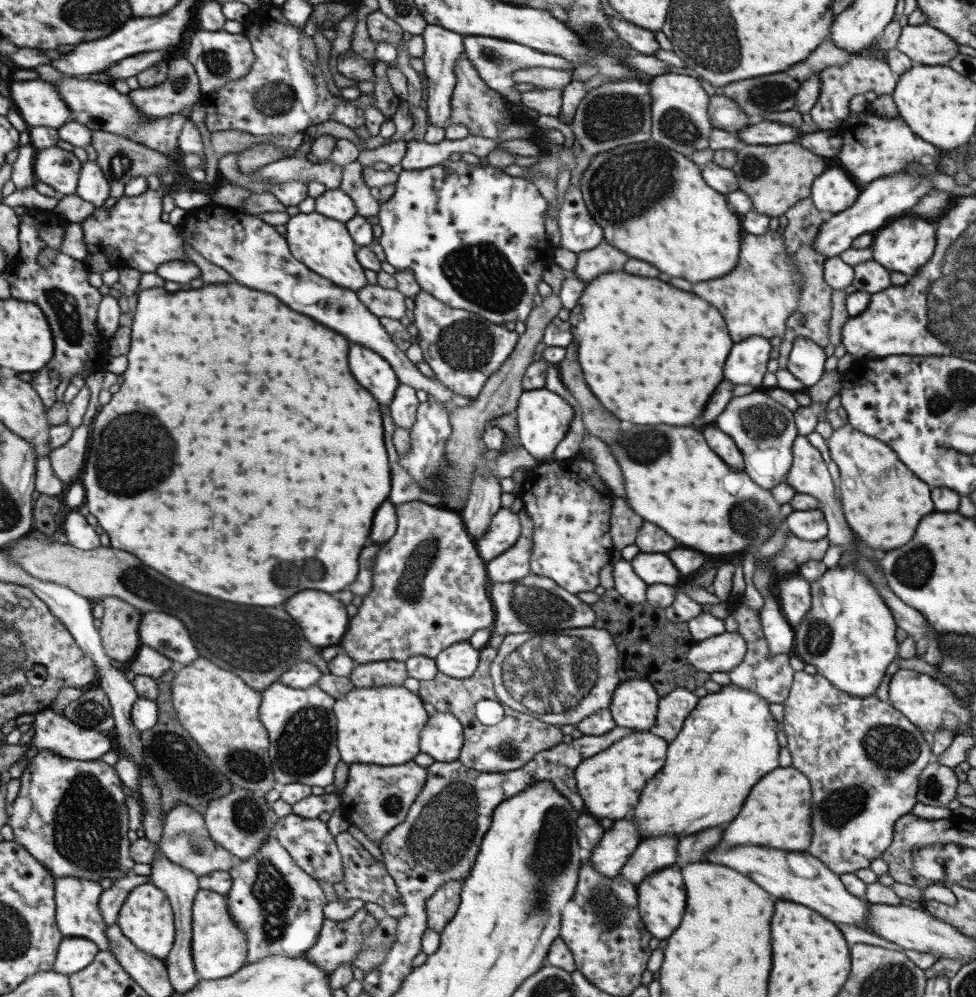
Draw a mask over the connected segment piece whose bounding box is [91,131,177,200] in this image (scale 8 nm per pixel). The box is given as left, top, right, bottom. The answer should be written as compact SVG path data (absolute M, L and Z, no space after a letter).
M94 131L91 144L95 148L98 158L96 160L98 167L102 169L106 180L110 180L110 194L117 200L123 196L126 182L130 178L137 176L148 177L150 175L160 176L165 170L175 170L177 164L156 150L152 150L144 145L138 144L128 137L114 135L110 132Z

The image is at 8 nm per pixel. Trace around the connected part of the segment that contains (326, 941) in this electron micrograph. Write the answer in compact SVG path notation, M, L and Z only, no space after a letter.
M362 907L344 922L324 919L318 940L304 954L329 977L340 964L351 964L363 945L364 935L370 934L378 925L368 911Z

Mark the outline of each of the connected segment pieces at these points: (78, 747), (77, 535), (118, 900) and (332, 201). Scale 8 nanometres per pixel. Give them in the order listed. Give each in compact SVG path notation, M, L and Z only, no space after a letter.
M51 708L36 713L35 716L34 735L28 744L28 750L20 759L20 762L16 762L16 764L10 768L12 778L21 779L20 774L23 773L24 768L29 765L30 759L34 758L43 750L51 750L54 754L62 756L62 758L91 761L100 759L103 754L115 749L115 745L112 745L112 740L108 737L107 733L82 728L81 726L72 723L69 719L66 719L62 713L55 713Z
M71 510L62 526L68 542L80 550L92 550L100 547L100 537L94 529L94 522L78 510Z
M128 874L116 879L113 885L102 891L99 898L99 909L107 925L117 924L117 918L128 893L136 886L150 884L149 876Z
M340 188L326 189L315 198L315 211L343 223L358 215L354 200Z

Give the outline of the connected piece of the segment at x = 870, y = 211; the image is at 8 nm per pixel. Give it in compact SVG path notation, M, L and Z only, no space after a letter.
M894 174L886 178L874 180L862 190L859 191L856 202L850 208L840 213L831 215L827 221L818 229L816 241L812 243L814 249L819 253L826 255L827 258L838 257L845 250L848 250L852 242L865 233L875 233L882 227L885 227L890 218L900 216L902 212L910 210L918 204L922 197L926 196L931 188L934 187L932 180L926 176L914 174Z

